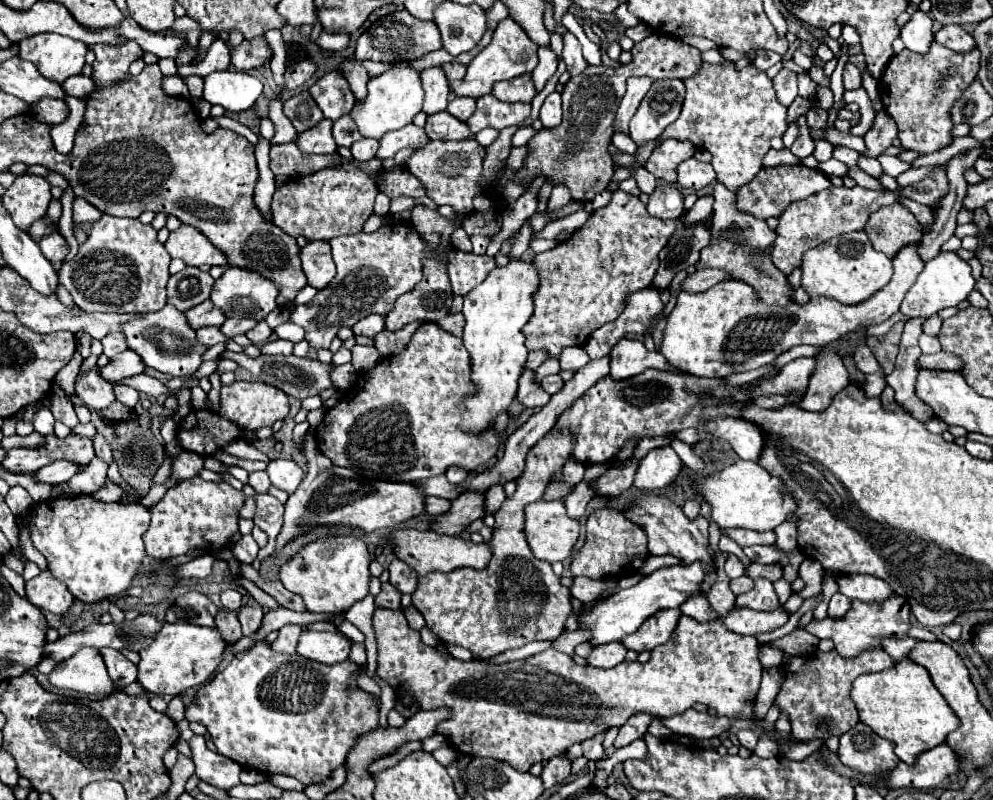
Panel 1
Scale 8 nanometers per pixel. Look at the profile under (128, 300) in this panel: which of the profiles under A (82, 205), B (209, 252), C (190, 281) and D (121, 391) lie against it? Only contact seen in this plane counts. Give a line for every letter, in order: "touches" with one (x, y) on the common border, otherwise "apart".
A: touches (96, 220)
B: touches (166, 251)
C: touches (166, 288)
D: apart

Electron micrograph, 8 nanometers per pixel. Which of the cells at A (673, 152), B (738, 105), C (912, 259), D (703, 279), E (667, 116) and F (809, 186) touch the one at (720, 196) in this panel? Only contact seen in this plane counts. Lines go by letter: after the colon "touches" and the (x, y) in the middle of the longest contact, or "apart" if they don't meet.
A: apart
B: touches (725, 186)
C: touches (758, 294)
D: touches (716, 268)
E: apart
F: touches (745, 211)

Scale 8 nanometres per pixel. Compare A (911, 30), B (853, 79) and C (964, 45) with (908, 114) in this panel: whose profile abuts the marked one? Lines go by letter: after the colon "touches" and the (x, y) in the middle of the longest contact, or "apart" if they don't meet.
A: touches (917, 52)
B: apart
C: touches (953, 50)

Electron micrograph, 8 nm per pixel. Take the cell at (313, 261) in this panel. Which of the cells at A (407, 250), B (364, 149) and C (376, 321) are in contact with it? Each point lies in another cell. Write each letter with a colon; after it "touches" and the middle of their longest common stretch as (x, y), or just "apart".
A: touches (334, 265)
B: apart
C: apart

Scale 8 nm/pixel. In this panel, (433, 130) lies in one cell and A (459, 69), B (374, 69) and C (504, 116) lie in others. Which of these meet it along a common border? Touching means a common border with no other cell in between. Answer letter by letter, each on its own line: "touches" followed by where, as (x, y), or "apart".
A: apart
B: apart
C: touches (469, 128)

